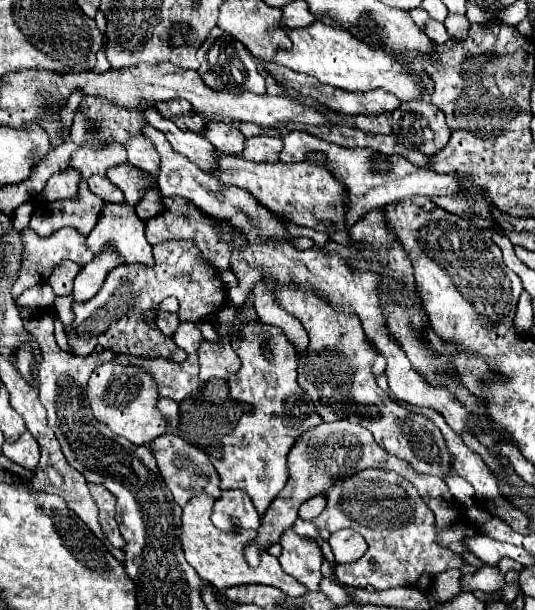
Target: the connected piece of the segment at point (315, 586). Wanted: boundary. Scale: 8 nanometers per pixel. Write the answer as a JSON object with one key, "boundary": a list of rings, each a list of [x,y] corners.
{"boundary":[[[287,530],[281,536],[281,546],[283,546],[283,552],[279,556],[279,562],[283,570],[295,580],[299,580],[307,590],[317,592],[323,580],[321,548],[313,540],[297,536],[293,530]]]}

